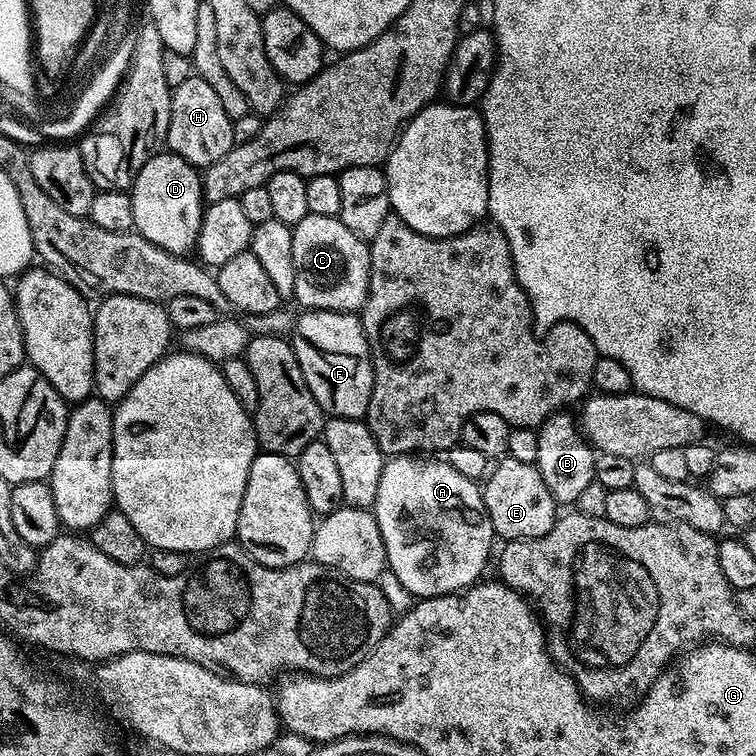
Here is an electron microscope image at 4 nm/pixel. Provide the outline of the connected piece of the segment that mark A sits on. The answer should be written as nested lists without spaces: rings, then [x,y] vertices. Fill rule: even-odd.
[[[420,454],[387,457],[386,479],[378,484],[374,515],[378,530],[382,530],[388,568],[398,574],[398,582],[402,582],[413,597],[448,596],[451,592],[463,592],[485,575],[484,567],[488,564],[494,533],[484,505],[484,494],[476,480],[458,474],[447,459],[425,458]]]

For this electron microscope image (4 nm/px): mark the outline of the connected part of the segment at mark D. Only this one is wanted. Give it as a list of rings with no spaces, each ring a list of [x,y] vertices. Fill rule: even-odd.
[[[161,150],[144,163],[130,195],[134,206],[132,227],[142,238],[175,256],[188,256],[195,249],[206,207],[202,176],[196,165],[173,152]]]

